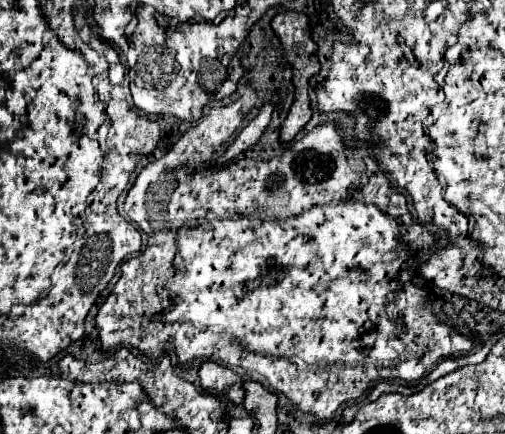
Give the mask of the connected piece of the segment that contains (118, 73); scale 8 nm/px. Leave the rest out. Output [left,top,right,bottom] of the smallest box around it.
[106,54,124,84]

